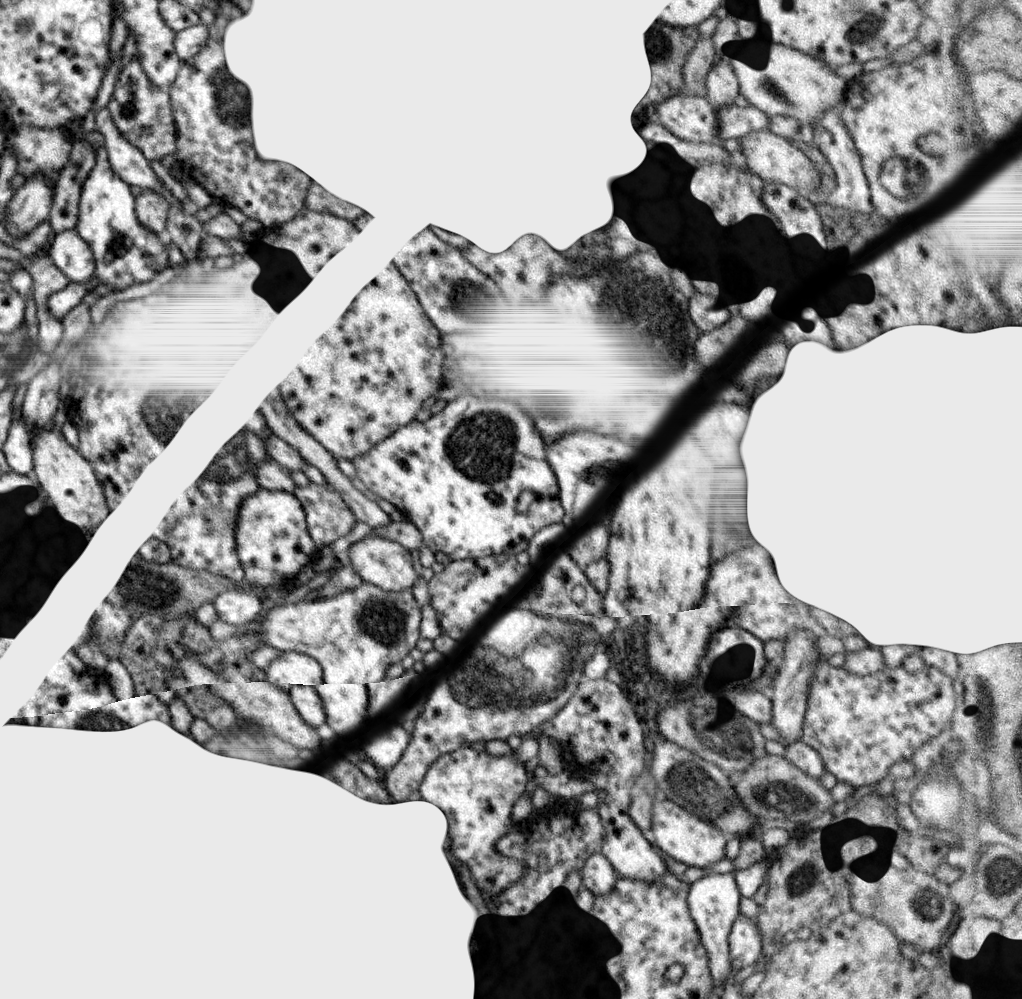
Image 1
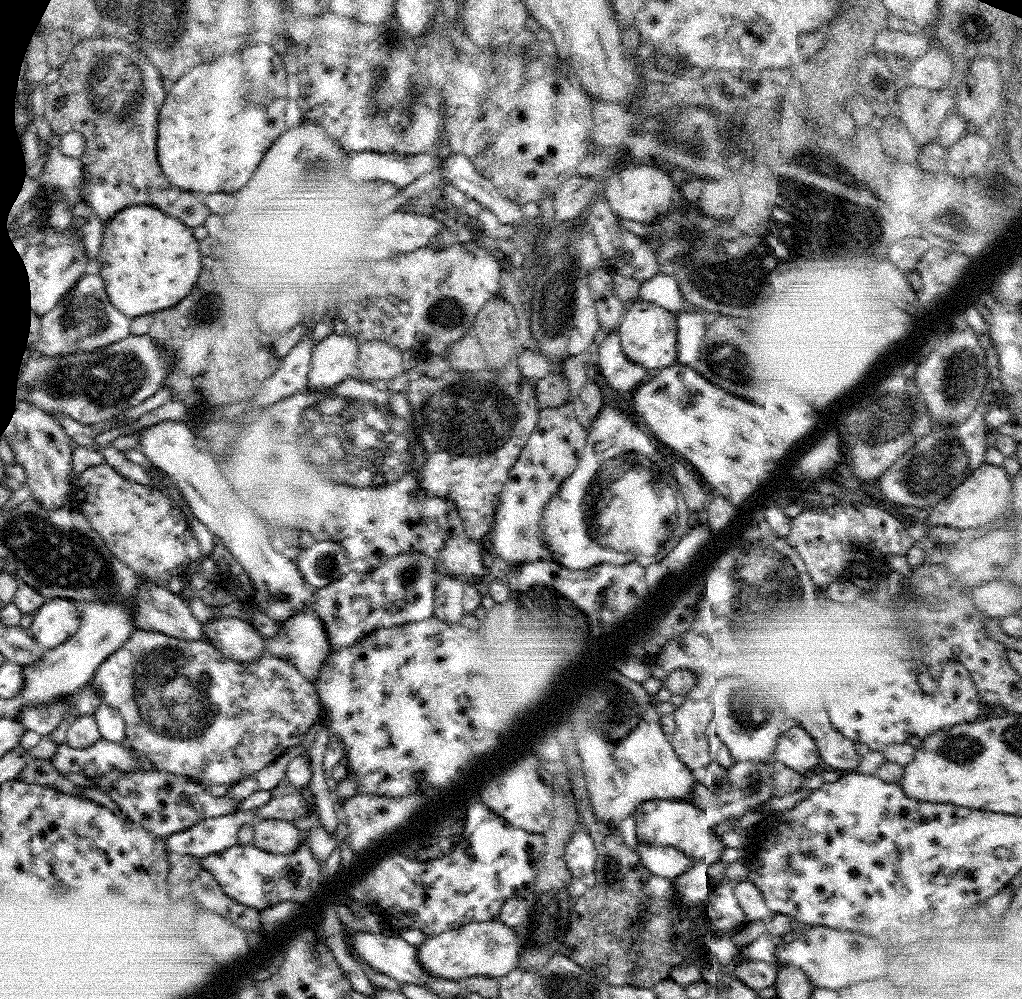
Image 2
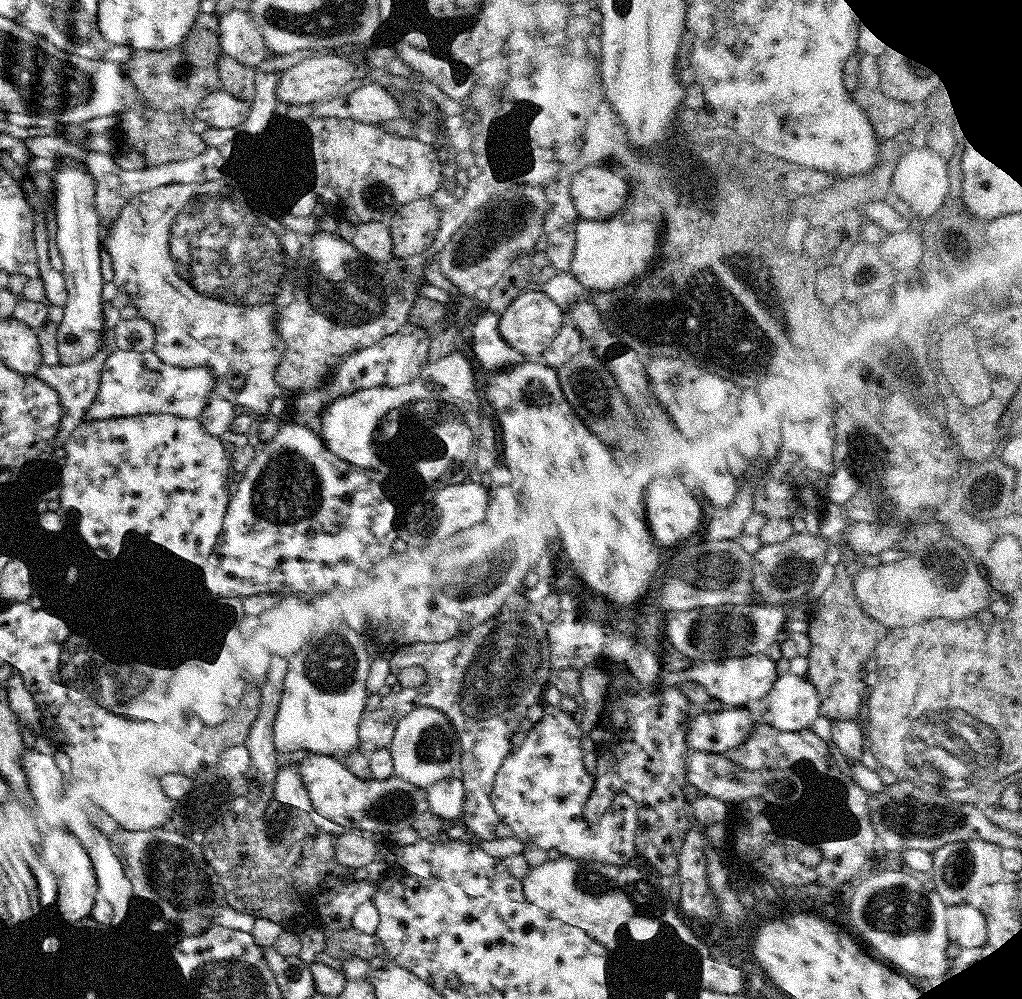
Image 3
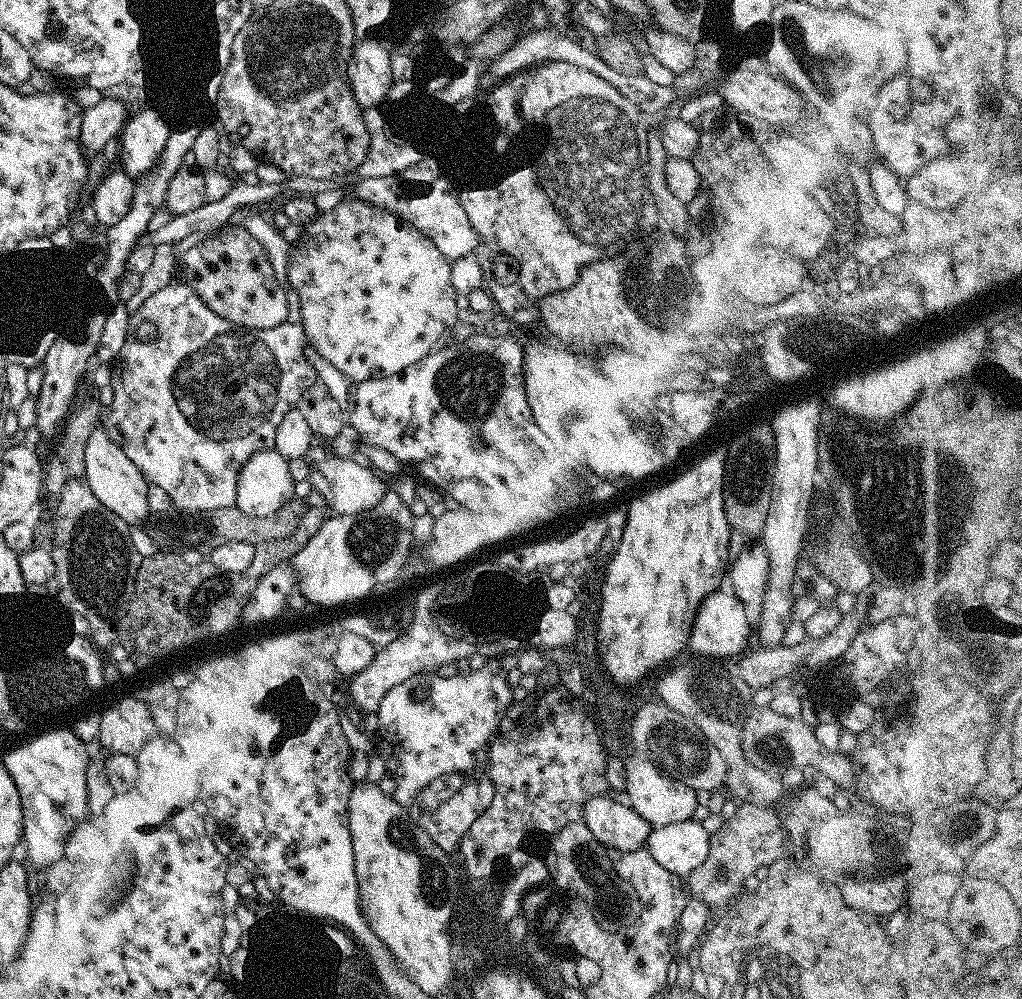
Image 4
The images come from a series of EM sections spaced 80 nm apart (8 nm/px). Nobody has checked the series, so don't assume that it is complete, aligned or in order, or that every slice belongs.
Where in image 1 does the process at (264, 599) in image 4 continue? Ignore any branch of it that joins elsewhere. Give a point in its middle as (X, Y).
(307, 701)

